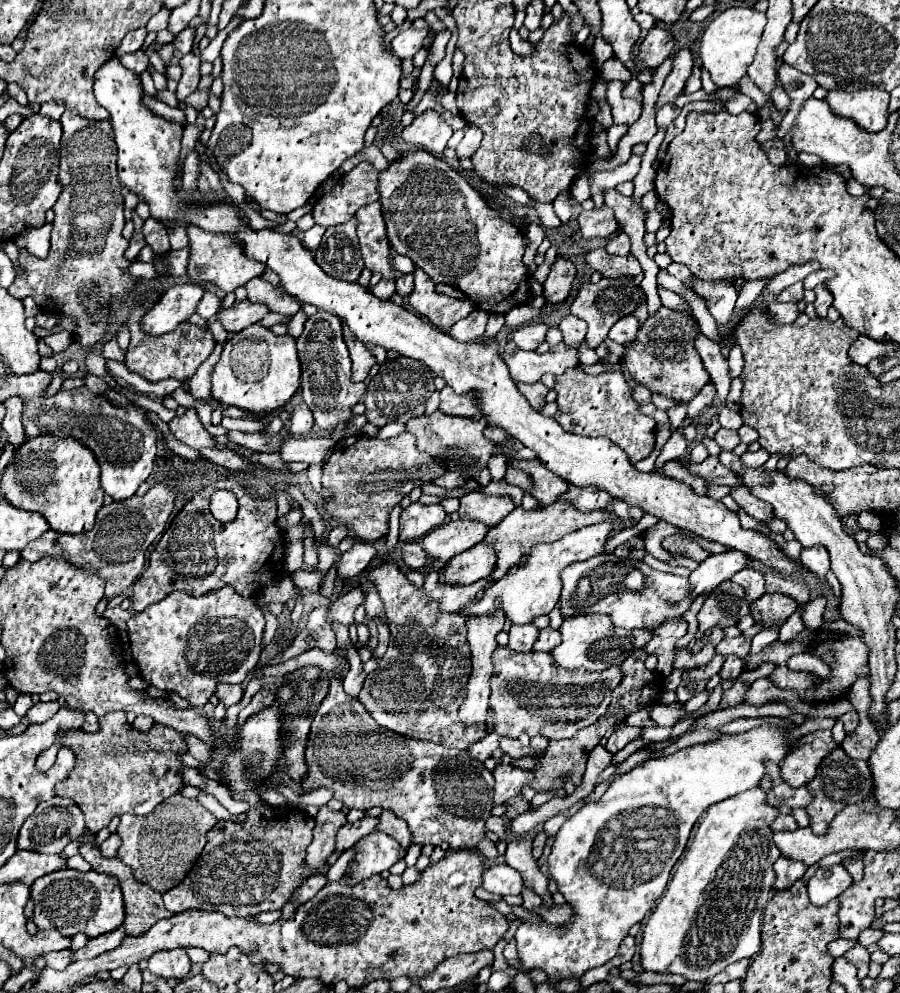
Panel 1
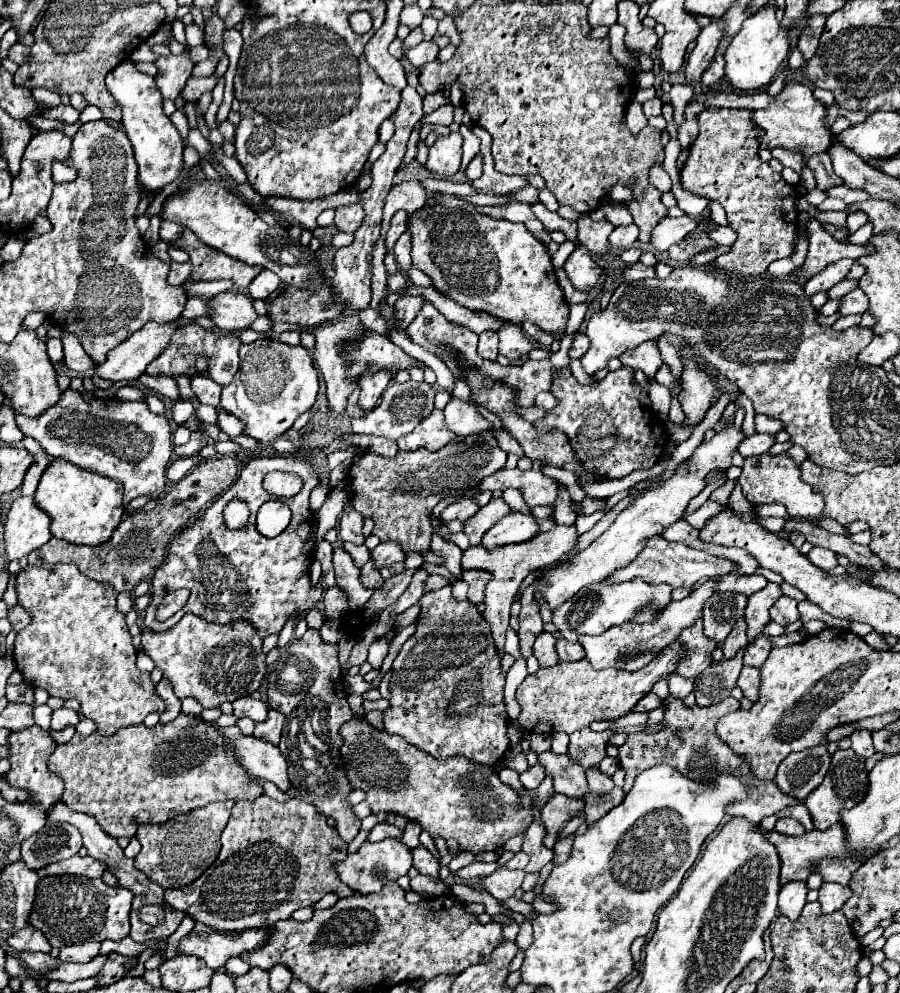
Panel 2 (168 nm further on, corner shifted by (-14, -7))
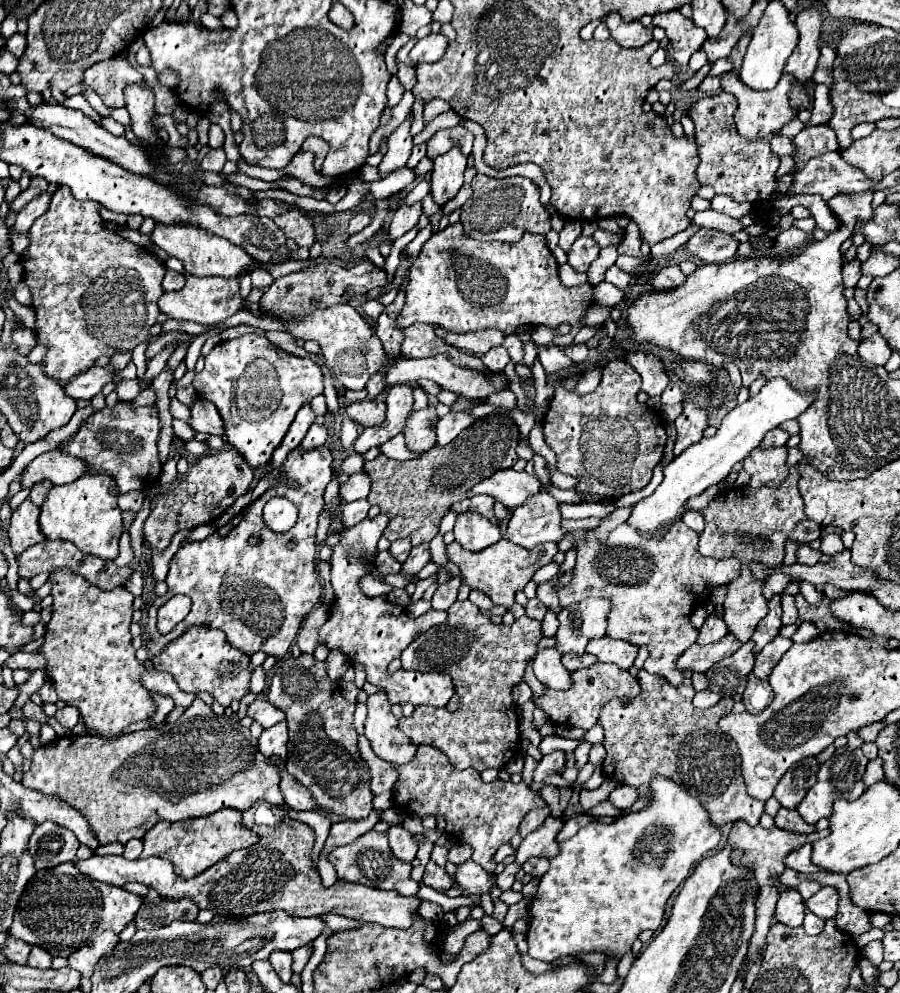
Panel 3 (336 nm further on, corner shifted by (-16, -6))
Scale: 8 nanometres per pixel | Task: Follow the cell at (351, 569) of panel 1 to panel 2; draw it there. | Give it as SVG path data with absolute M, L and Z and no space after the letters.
M396 541L380 543L370 555L372 555L376 567L382 567L382 565L394 565L394 563L404 563L404 559L406 559L402 547L400 547Z

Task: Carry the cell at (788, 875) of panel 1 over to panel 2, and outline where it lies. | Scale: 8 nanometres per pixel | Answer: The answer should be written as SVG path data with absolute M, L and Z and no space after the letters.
M802 881L786 883L778 895L778 913L786 915L790 921L796 921L806 905L808 887Z

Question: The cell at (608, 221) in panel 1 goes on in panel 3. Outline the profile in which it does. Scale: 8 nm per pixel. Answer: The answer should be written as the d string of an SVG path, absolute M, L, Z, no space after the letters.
M630 220L628 228L624 230L624 238L622 238L622 242L616 246L616 250L618 250L618 254L628 254L628 256L638 256L638 258L648 260L648 256L644 256L644 254L640 252L640 244L642 244L642 240L640 240L640 230L638 230L636 222Z

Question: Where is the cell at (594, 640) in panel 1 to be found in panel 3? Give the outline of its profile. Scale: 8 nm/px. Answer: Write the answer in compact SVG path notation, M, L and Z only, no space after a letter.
M608 636L594 638L588 642L588 652L594 654L600 662L612 662L622 670L628 670L634 666L634 660L638 656L638 646L632 646L632 642L612 640Z

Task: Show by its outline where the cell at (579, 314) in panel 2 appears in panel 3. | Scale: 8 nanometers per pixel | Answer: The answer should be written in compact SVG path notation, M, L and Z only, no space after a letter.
M570 264L560 266L560 280L562 280L562 284L574 284L574 286L582 286L582 284L588 282L586 274L580 274L580 272L572 270Z

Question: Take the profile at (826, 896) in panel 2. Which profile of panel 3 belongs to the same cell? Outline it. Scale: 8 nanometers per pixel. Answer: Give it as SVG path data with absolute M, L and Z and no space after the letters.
M824 886L818 894L814 894L812 898L806 900L806 908L810 912L814 912L816 916L828 920L828 918L834 918L836 912L838 912L838 890L832 888L832 886Z

